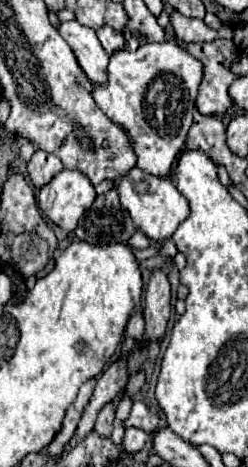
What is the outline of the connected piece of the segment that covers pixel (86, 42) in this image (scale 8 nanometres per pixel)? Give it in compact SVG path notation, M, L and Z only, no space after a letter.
M76 19L62 23L58 31L74 51L84 73L94 83L106 83L106 63L110 63L110 53L104 51L96 33L90 27L82 27Z

